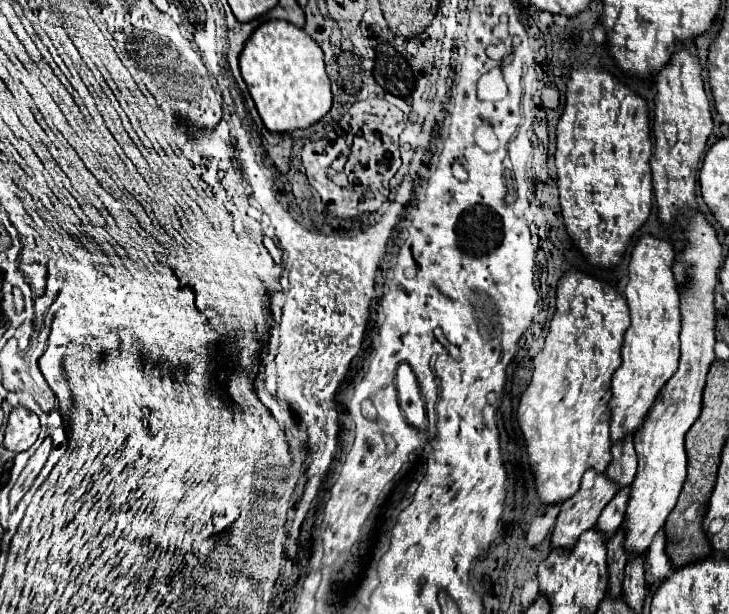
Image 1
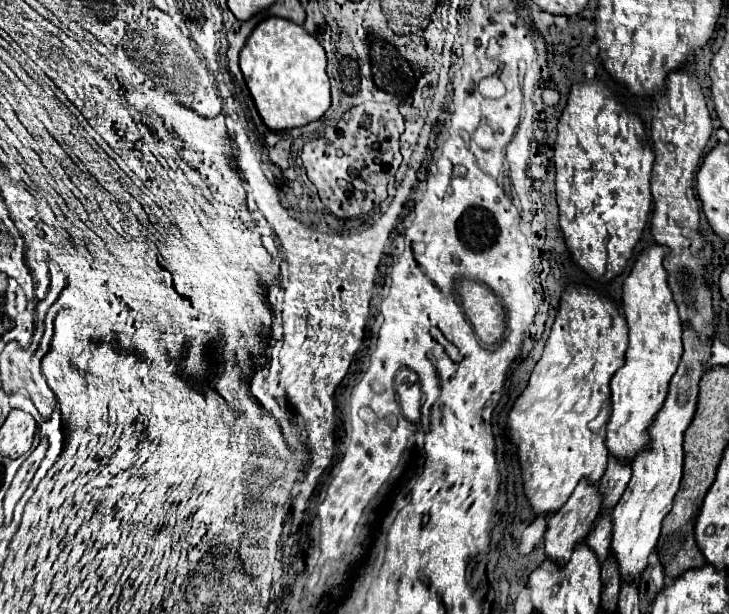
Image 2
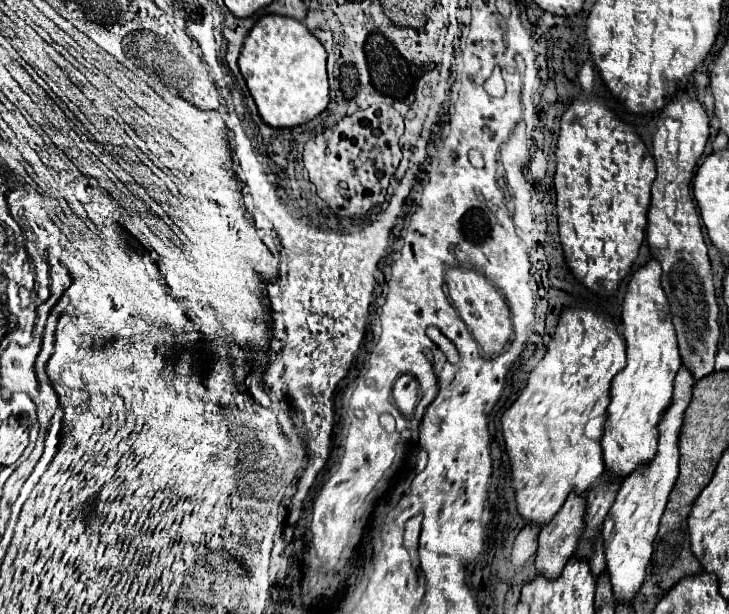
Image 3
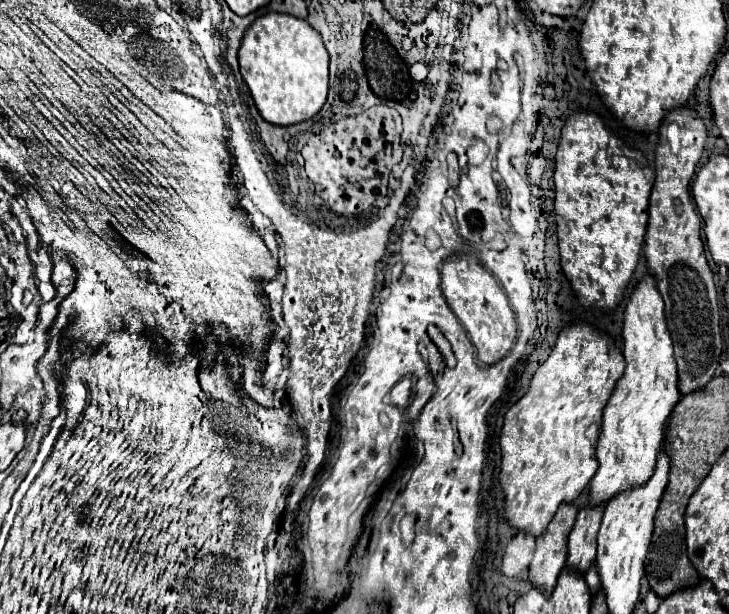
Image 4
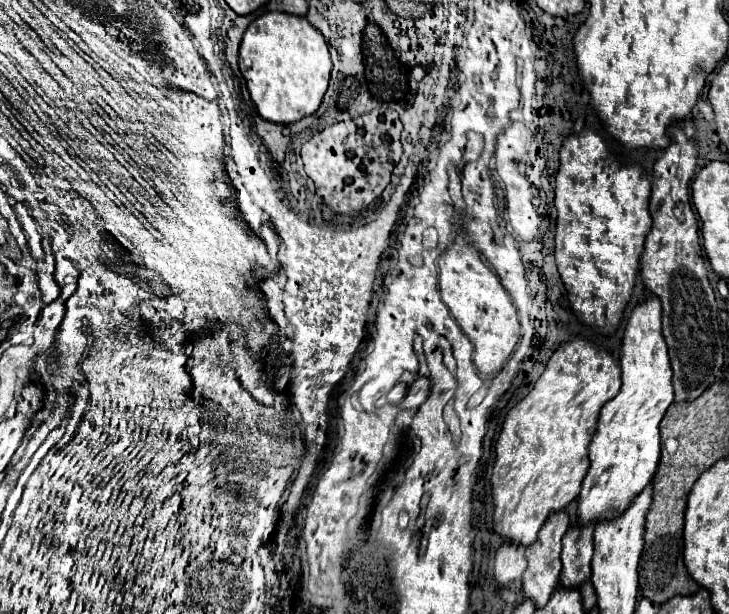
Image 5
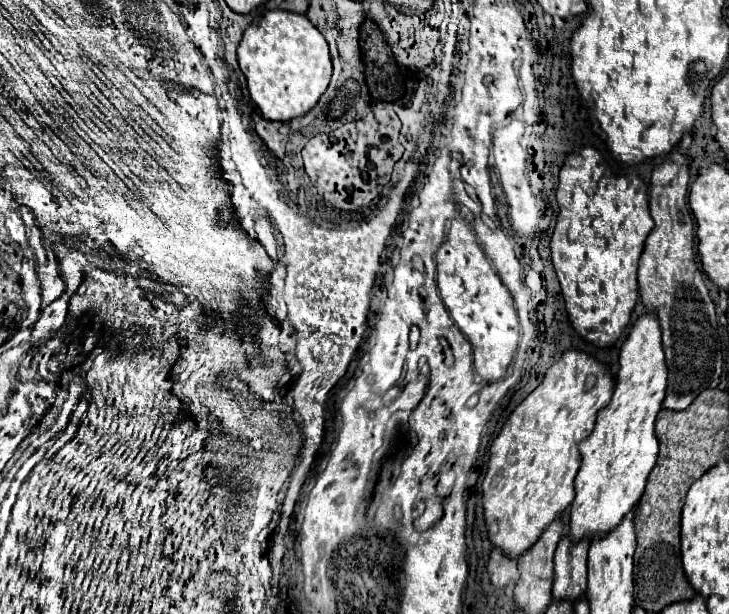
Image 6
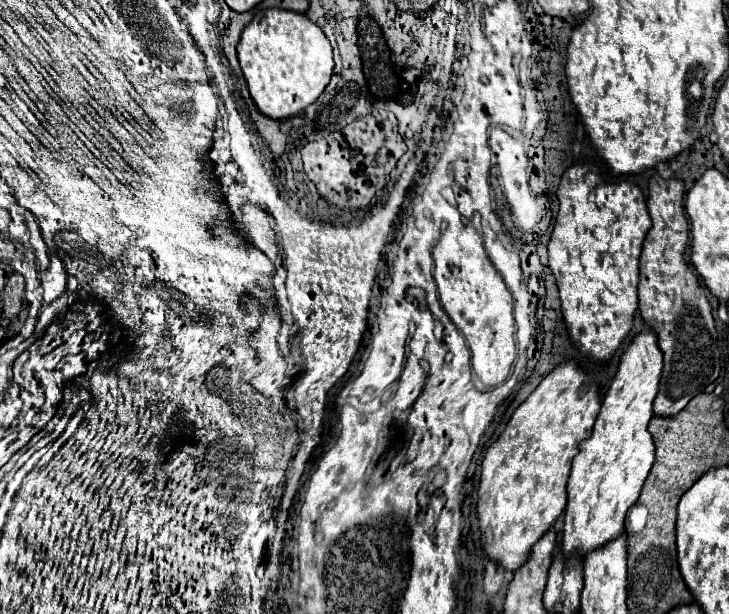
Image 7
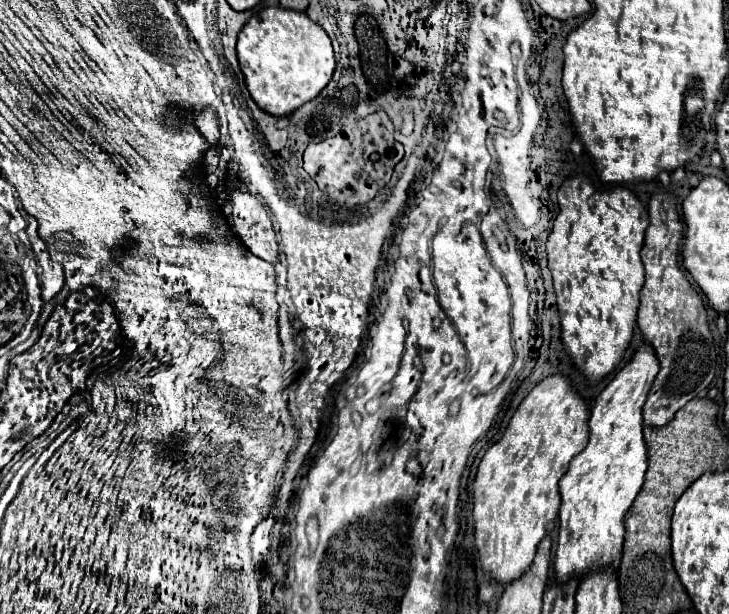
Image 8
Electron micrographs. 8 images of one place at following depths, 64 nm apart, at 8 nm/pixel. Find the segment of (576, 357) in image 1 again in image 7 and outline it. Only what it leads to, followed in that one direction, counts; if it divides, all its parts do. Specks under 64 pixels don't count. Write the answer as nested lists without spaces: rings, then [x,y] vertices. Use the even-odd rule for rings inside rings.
[[[564,362],[556,366],[536,386],[536,390],[516,408],[502,436],[486,450],[478,484],[476,516],[480,522],[482,548],[488,560],[492,560],[508,572],[516,572],[528,560],[532,546],[552,528],[554,520],[564,512],[566,480],[570,474],[572,458],[576,456],[580,442],[592,434],[592,426],[602,402],[598,386],[584,384],[586,378],[588,374],[580,370],[576,362]]]

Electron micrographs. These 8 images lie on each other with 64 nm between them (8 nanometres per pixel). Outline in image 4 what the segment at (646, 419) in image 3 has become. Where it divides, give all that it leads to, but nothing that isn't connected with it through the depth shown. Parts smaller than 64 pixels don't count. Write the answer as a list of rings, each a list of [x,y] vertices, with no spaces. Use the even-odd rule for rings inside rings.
[[[644,276],[624,310],[624,360],[626,370],[618,380],[614,394],[610,396],[596,442],[596,476],[588,482],[590,500],[588,506],[602,506],[612,496],[646,484],[654,472],[660,444],[664,442],[664,424],[680,400],[676,388],[676,360],[670,340],[670,332],[664,322],[664,302],[652,276]]]

